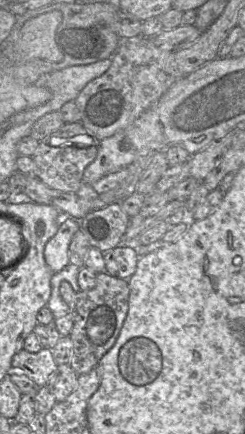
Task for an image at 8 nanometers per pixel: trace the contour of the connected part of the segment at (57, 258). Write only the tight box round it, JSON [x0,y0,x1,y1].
[44,214,79,274]

